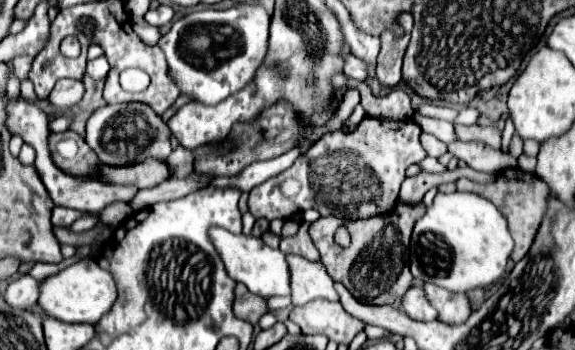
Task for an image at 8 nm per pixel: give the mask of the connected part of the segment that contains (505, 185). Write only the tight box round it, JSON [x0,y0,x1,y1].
[456,169,550,263]

